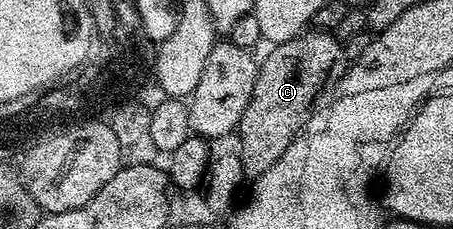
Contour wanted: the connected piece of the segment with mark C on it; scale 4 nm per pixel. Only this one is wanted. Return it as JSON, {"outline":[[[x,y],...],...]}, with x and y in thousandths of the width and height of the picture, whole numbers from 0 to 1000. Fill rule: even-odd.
{"outline":[[[691,127],[656,166],[603,197],[583,271],[578,253],[565,310],[552,454],[543,454],[543,489],[534,489],[525,555],[525,686],[550,782],[563,786],[570,764],[583,760],[587,734],[596,734],[596,716],[605,716],[631,646],[640,646],[675,541],[698,432],[726,371],[735,328],[762,301],[759,210],[762,188],[740,144]]]}

